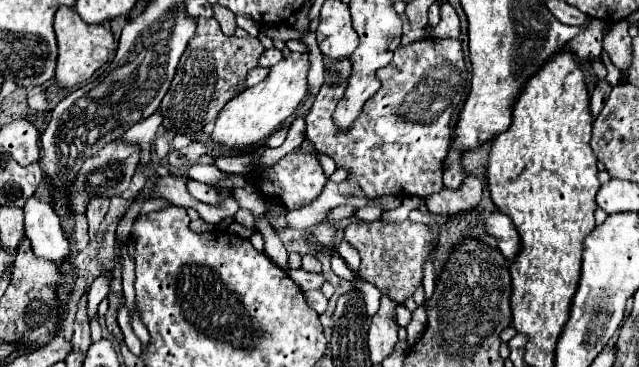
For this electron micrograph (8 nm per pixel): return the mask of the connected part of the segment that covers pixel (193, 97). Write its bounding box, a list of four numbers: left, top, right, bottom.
[160,18,264,138]

